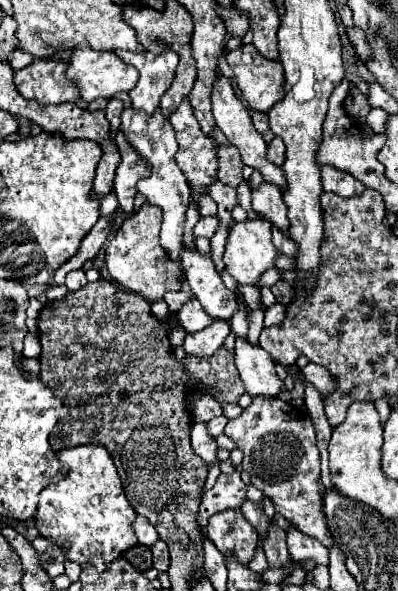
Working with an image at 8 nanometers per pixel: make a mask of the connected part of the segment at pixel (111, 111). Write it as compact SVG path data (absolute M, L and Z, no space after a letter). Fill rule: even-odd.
M117 98L109 100L109 104L107 104L107 108L105 108L105 116L107 116L109 124L111 124L111 134L113 134L113 136L119 132L119 126L121 126L121 120L119 120L119 118L121 118L121 112L123 112L123 102L117 100Z

